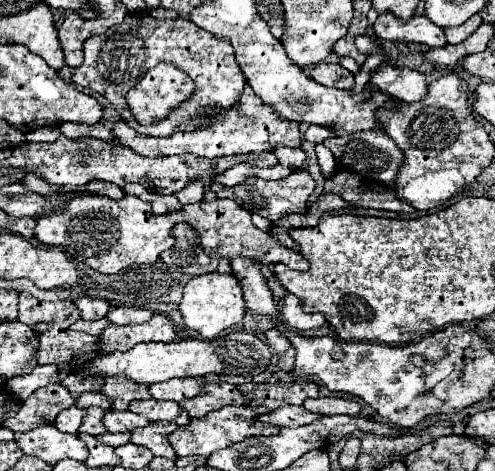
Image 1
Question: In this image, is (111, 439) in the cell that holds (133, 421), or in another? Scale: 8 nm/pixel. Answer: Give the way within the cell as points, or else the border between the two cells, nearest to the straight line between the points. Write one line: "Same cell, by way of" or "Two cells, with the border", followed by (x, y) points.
Two cells, with the border (106, 431), (110, 432), (111, 434), (118, 434), (121, 432), (132, 433)

